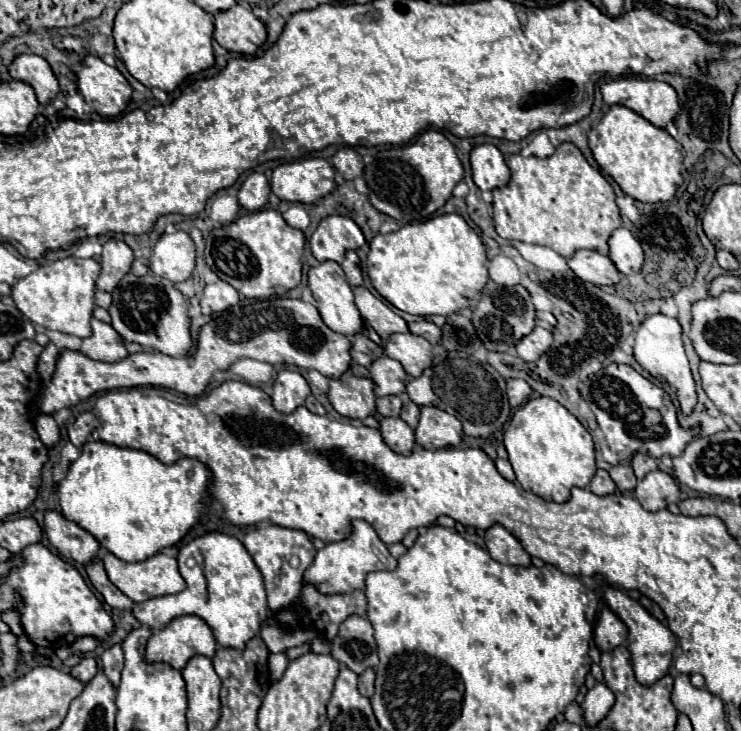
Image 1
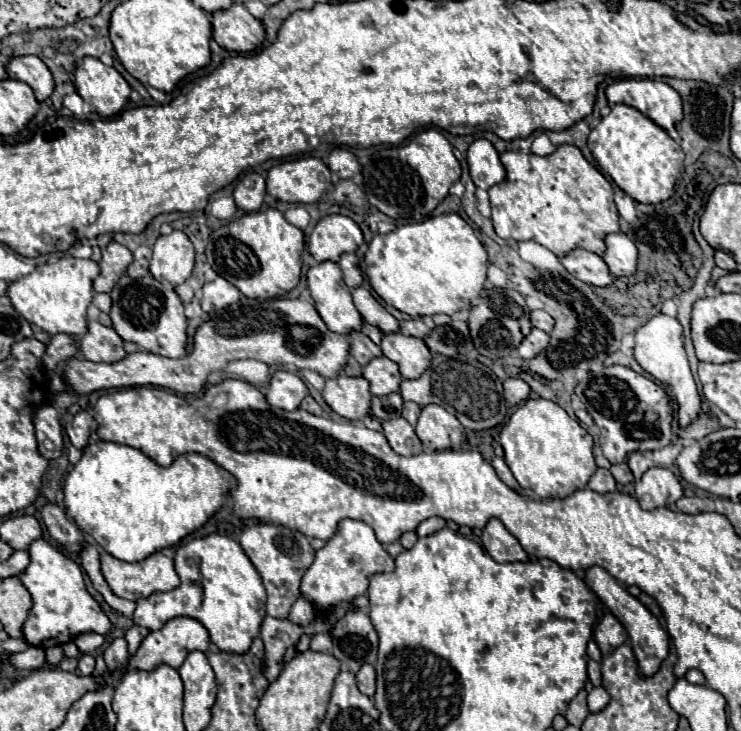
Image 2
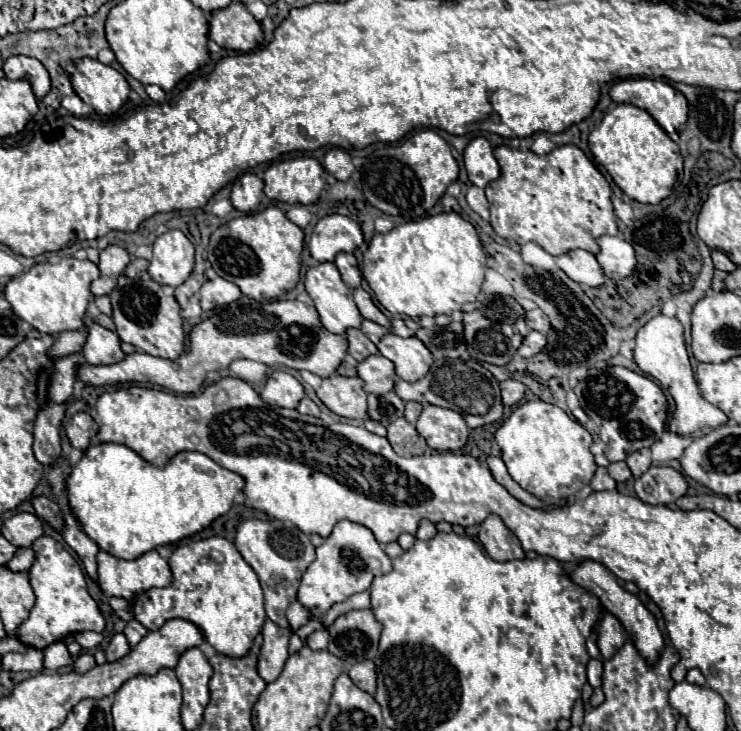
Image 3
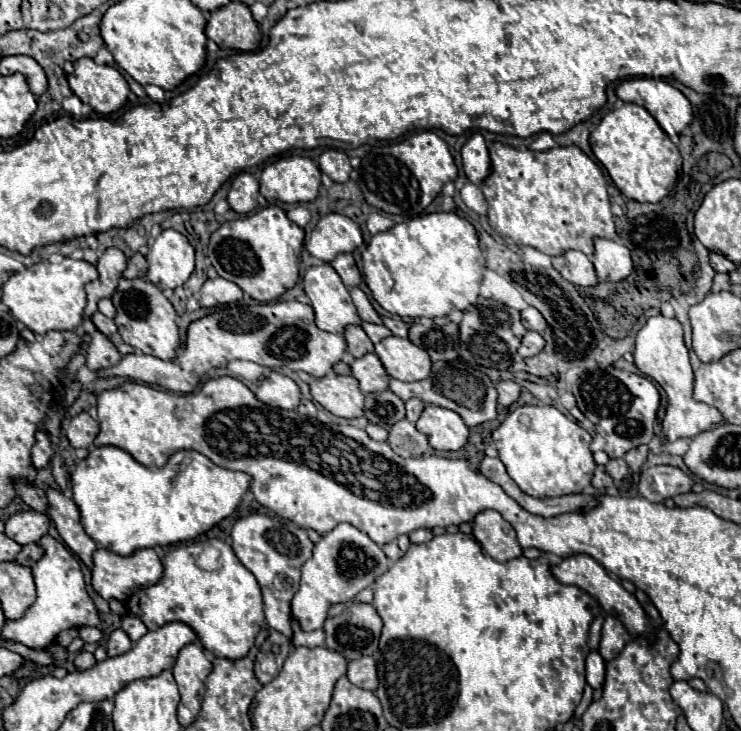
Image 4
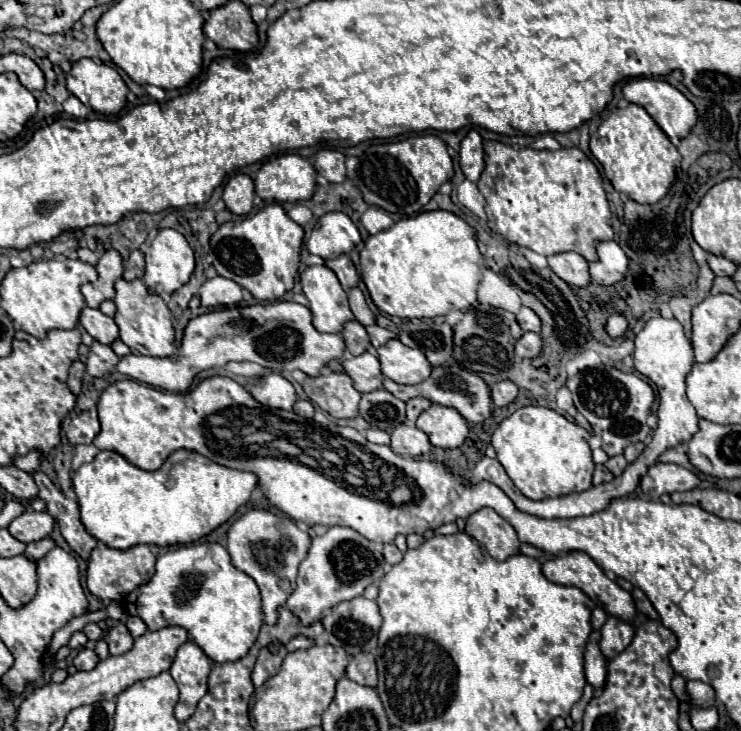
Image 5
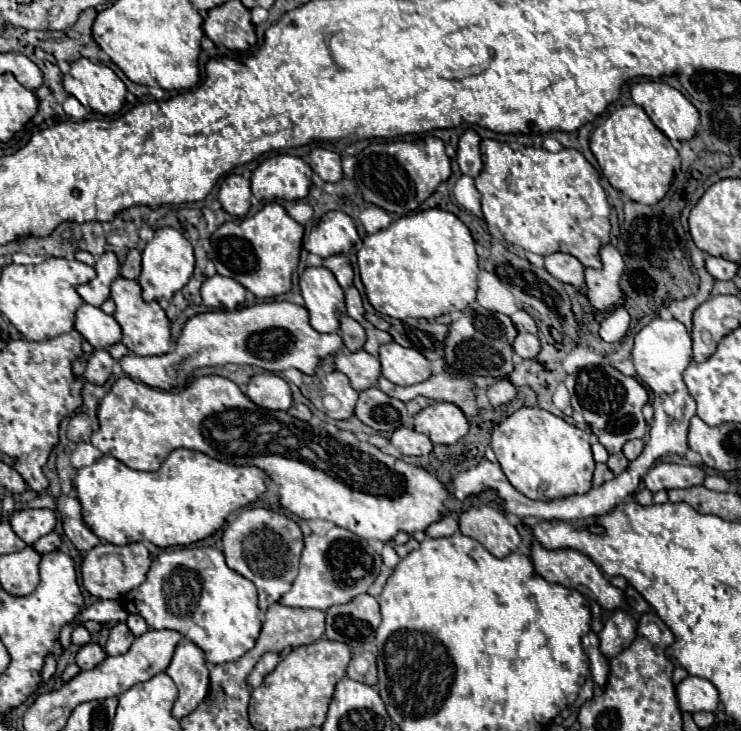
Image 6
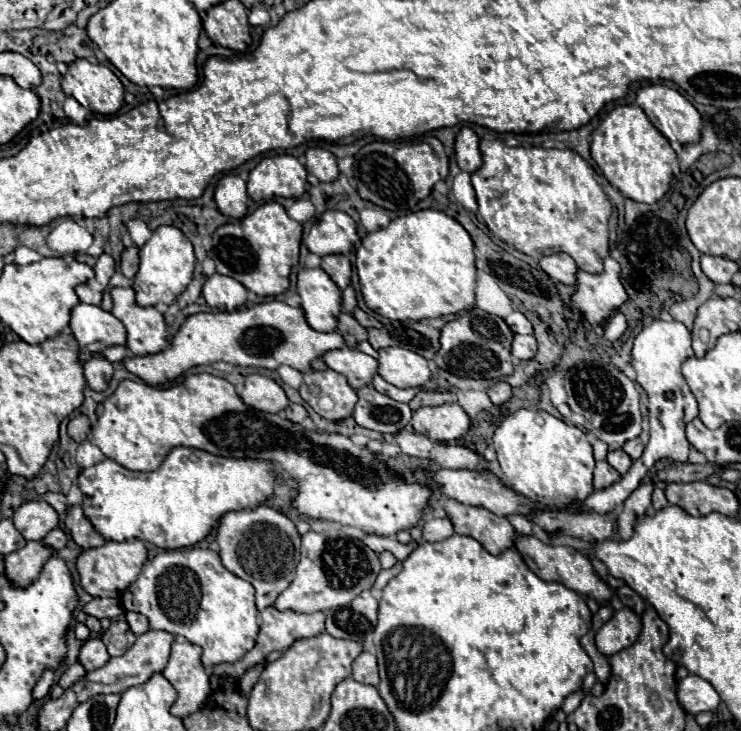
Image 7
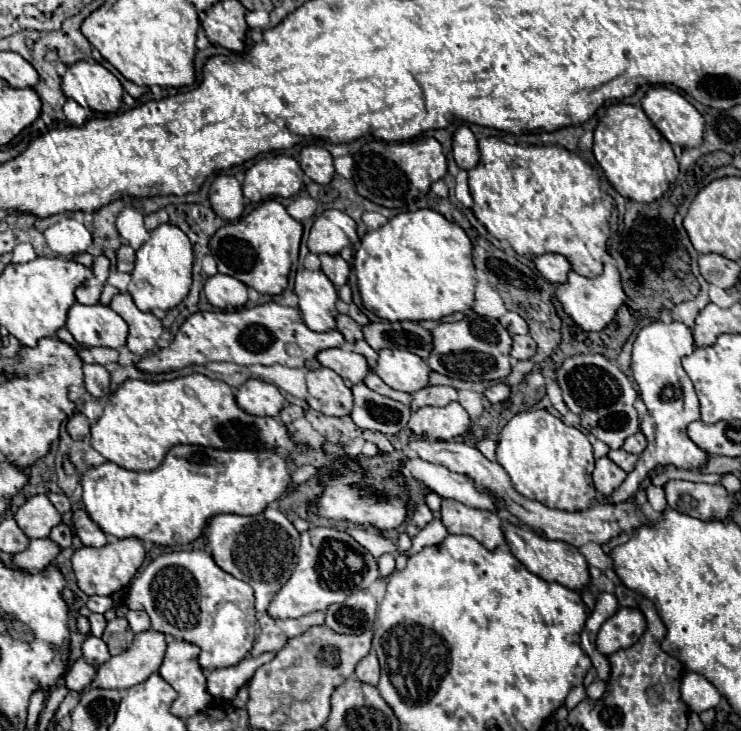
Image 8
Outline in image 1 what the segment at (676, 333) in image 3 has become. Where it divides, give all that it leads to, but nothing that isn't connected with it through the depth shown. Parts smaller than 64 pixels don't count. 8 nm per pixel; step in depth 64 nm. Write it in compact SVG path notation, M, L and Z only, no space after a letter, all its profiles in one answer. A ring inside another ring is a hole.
M664 314L648 316L636 332L634 358L650 376L654 376L656 380L666 382L670 386L670 390L678 398L682 414L690 416L694 406L696 406L696 386L694 386L694 378L692 378L690 366L688 366L688 358L686 358L686 352L684 352L684 346L682 346L680 322L676 318L668 318Z

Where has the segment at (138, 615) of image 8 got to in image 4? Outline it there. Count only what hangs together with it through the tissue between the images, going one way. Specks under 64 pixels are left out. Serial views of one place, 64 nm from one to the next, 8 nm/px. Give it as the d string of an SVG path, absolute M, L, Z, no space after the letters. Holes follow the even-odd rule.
M124 616L122 618L122 628L126 630L126 634L130 636L132 642L136 642L140 636L144 636L148 632L144 622L140 618L136 618L136 616Z

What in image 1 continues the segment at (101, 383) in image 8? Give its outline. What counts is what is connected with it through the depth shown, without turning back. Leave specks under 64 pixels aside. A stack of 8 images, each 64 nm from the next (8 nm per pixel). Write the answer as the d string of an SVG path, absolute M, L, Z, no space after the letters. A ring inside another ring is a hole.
M92 318L92 334L82 340L80 352L100 362L116 362L128 356L120 334L110 324L104 324L96 318Z

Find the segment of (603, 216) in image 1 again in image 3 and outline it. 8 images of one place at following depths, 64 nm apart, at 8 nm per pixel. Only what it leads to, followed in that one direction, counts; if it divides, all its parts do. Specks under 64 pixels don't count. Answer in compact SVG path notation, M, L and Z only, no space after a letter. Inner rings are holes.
M574 144L556 146L552 152L544 156L536 156L530 150L512 150L508 146L496 146L494 156L500 164L500 178L486 186L486 198L490 202L490 224L494 232L502 238L512 238L516 242L536 242L548 254L560 256L564 252L576 248L588 248L588 252L596 254L598 246L594 238L610 234L616 236L616 218L610 202L610 184L602 176L602 172L588 160L588 156Z

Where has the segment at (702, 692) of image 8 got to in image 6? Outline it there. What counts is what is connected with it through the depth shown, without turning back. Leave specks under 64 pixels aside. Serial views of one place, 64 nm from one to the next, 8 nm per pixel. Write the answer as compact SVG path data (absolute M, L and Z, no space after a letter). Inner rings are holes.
M688 676L678 684L678 704L684 712L714 712L718 706L718 690L704 678Z

